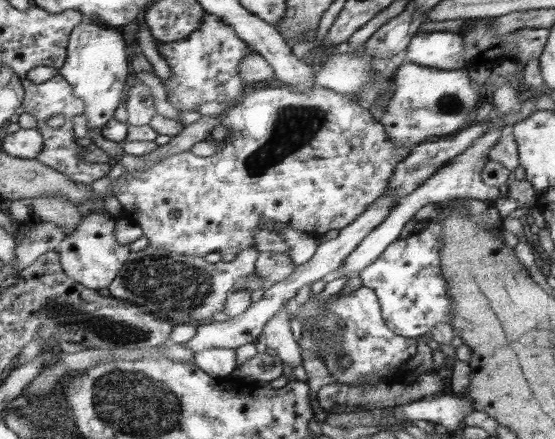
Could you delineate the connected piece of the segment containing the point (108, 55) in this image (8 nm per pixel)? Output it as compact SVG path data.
M83 19L71 32L67 45L66 60L58 73L72 86L73 93L85 101L84 115L88 119L89 129L103 129L118 109L124 87L130 77L130 65L126 55L126 43L120 35L120 29Z

